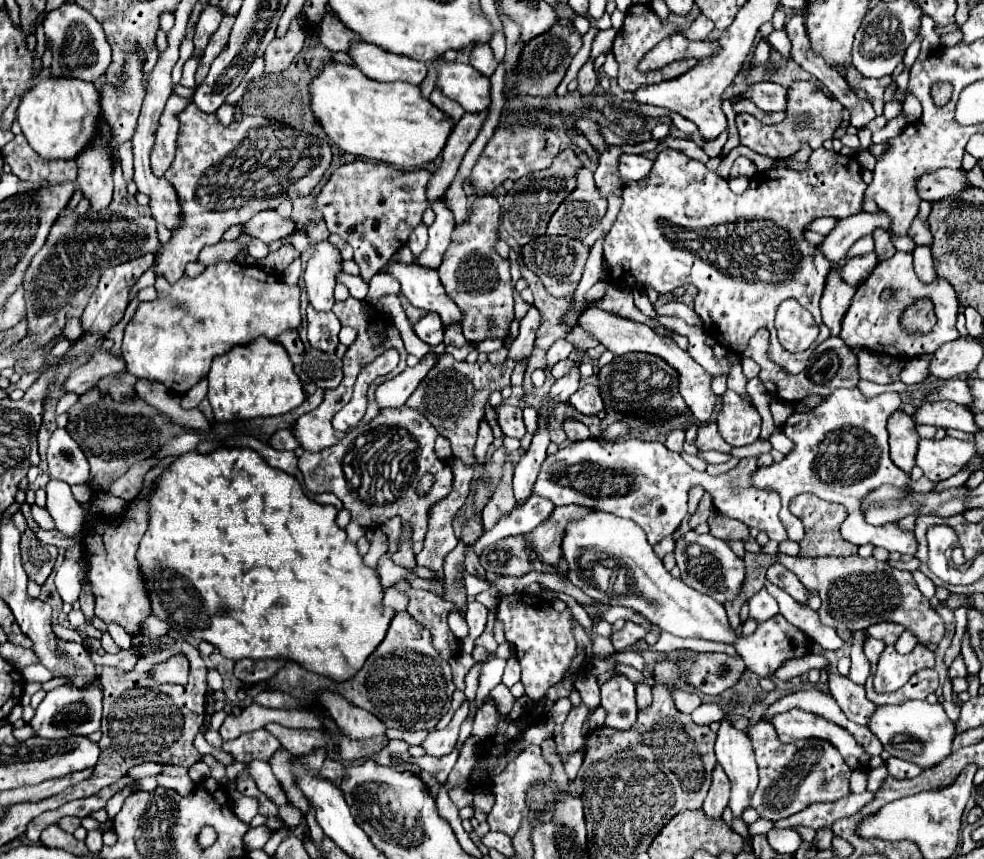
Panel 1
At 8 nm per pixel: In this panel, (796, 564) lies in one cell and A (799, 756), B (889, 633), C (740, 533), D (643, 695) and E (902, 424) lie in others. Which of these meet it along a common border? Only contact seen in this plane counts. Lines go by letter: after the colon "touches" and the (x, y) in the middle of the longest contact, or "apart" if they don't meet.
A: apart
B: touches (887, 621)
C: apart
D: apart
E: apart

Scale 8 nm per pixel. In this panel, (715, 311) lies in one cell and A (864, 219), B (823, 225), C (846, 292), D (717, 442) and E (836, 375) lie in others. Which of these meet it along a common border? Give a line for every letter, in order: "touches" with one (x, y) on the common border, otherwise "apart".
A: touches (823, 255)
B: touches (818, 217)
C: touches (819, 303)
D: apart
E: touches (790, 371)

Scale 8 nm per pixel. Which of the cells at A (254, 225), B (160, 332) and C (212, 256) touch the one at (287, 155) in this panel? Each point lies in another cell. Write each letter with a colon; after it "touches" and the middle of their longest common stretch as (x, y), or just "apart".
A: touches (257, 213)
B: touches (167, 279)
C: touches (206, 245)

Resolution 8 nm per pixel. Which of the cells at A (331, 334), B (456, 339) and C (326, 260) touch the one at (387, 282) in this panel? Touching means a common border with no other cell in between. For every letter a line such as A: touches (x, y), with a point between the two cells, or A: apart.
A: apart
B: apart
C: apart

